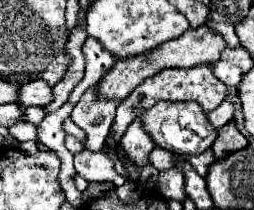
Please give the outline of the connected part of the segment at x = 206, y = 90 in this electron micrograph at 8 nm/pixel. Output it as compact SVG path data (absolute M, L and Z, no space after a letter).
M197 65L197 67L189 67L189 69L163 69L157 75L149 77L141 85L133 90L133 92L121 103L116 109L116 117L111 127L111 131L107 136L105 145L108 147L107 155L114 163L115 170L120 175L127 178L127 171L123 163L118 159L115 147L119 145L120 139L125 133L129 124L137 117L137 110L151 109L155 105L155 101L197 101L205 113L213 111L217 105L221 105L221 101L227 95L227 87L213 77L213 69L211 65Z

